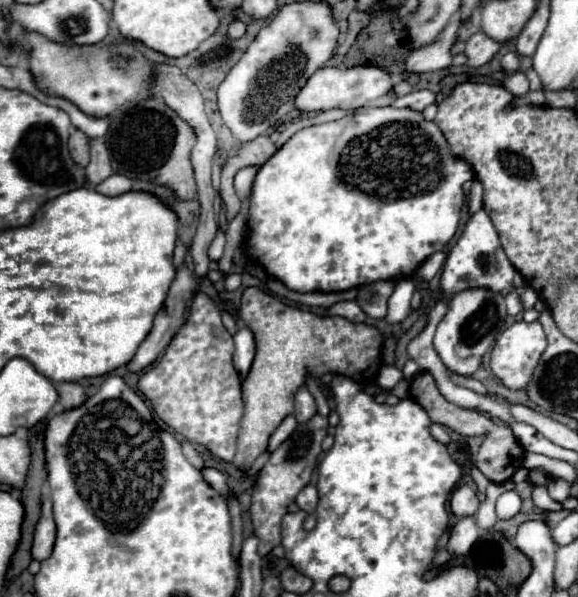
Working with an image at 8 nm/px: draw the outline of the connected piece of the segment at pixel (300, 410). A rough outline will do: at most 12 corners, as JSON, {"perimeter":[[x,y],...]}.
{"perimeter":[[307,386],[295,394],[297,422],[307,422],[317,406]]}

